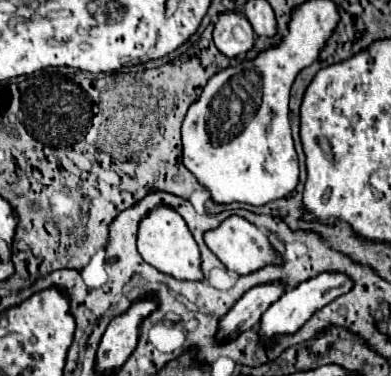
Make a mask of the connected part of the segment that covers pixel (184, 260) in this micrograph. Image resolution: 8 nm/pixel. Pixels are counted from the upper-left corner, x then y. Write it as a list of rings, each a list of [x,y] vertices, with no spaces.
[[[157,205],[143,215],[137,229],[137,251],[149,265],[159,269],[161,273],[173,275],[177,279],[203,279],[203,273],[199,269],[199,247],[183,217],[169,205]]]

